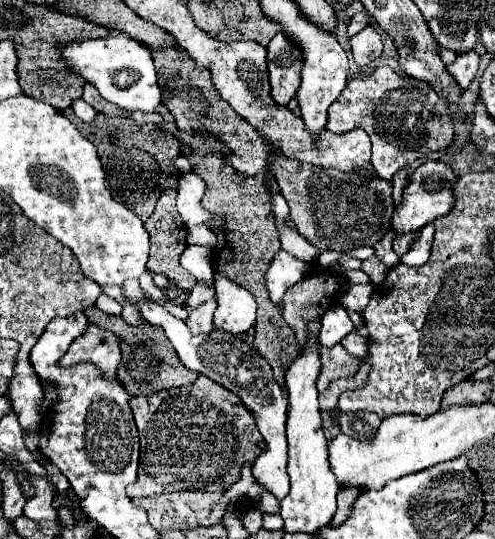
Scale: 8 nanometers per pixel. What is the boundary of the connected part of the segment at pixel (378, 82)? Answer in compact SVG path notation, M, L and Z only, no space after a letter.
M377 67L369 75L357 73L355 79L347 83L343 95L329 107L327 129L341 135L357 127L371 137L373 153L369 163L373 171L355 169L355 173L359 173L359 177L377 177L385 181L391 181L399 169L435 151L447 149L455 137L447 101L439 99L427 81L399 75L391 67Z

